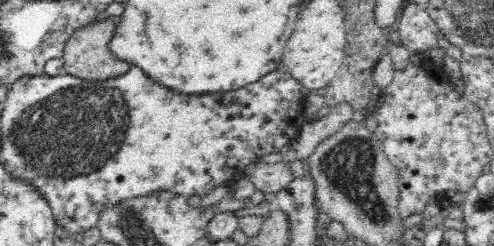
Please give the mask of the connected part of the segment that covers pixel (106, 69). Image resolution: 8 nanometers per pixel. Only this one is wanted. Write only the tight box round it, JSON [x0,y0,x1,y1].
[61,17,131,80]

